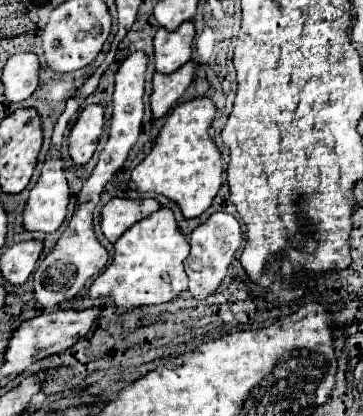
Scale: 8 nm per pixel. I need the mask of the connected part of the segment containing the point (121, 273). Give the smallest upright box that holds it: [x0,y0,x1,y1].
[89,208,189,310]

